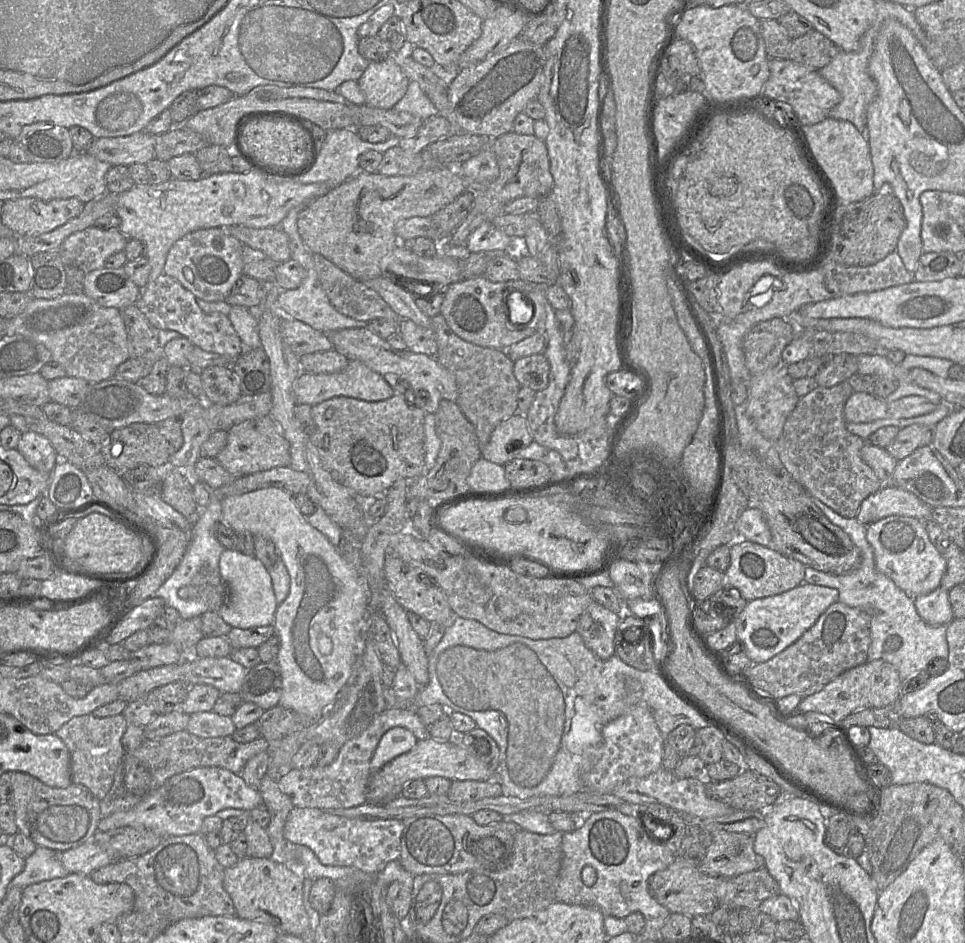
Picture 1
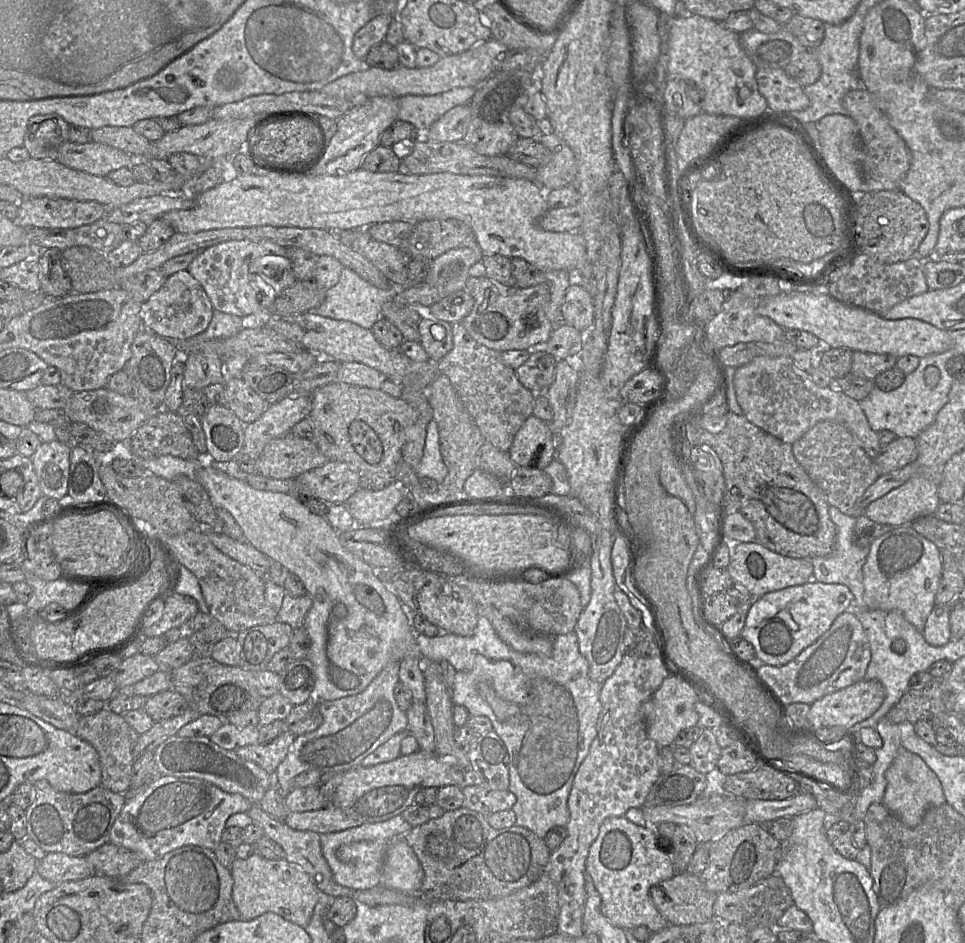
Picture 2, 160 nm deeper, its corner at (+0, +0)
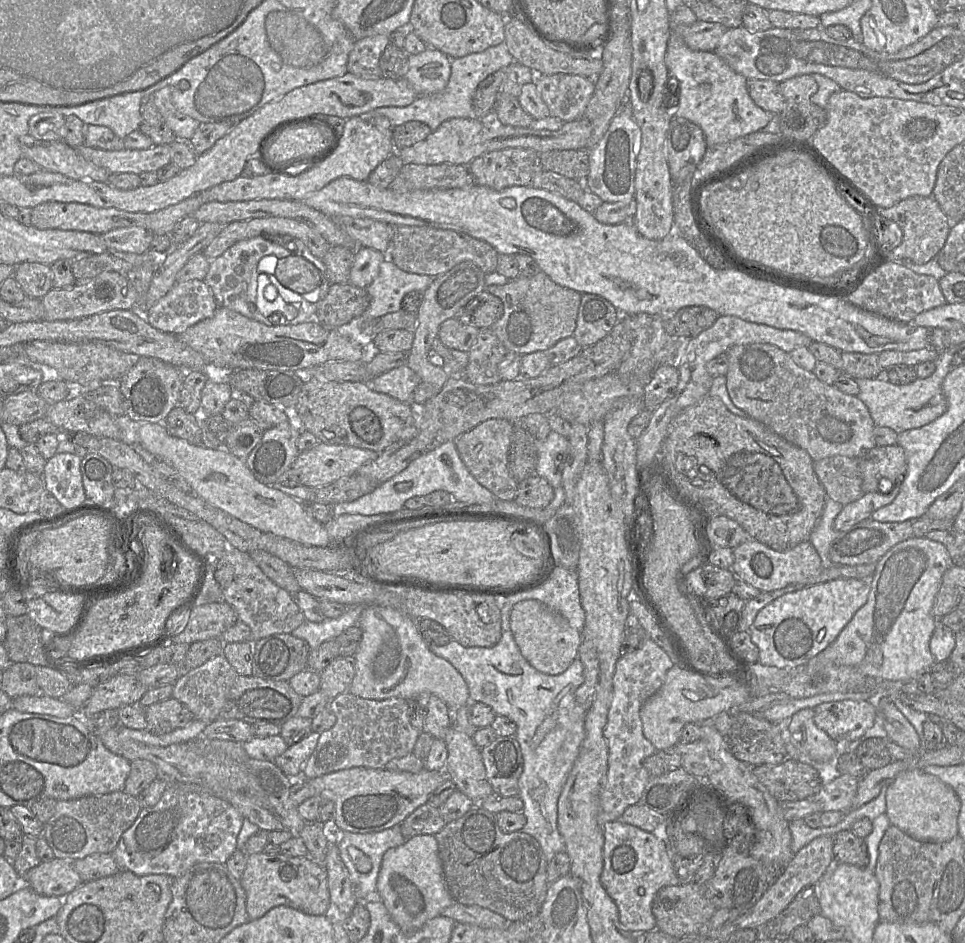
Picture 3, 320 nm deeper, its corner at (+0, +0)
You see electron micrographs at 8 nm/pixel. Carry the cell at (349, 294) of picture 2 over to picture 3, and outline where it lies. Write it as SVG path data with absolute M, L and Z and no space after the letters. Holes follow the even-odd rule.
M387 257L380 265L377 277L365 287L369 296L369 305L358 321L368 321L400 310L407 293L425 292L434 278L403 271Z

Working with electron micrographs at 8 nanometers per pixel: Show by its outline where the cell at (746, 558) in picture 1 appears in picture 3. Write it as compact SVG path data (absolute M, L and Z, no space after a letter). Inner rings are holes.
M809 540L794 548L778 552L758 541L745 542L733 549L734 562L731 571L736 578L757 588L760 592L769 592L801 583L817 576L822 570L822 561Z

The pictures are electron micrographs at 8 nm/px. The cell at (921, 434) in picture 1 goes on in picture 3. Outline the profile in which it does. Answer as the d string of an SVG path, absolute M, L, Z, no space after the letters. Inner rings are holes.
M898 445L875 446L859 458L864 493L889 493L907 472L904 449Z

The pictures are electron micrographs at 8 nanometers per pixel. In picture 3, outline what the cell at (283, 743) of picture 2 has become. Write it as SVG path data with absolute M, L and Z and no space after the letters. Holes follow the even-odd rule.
M312 731L299 742L289 746L273 763L289 778L300 777L304 764L317 746L319 737L320 733Z

